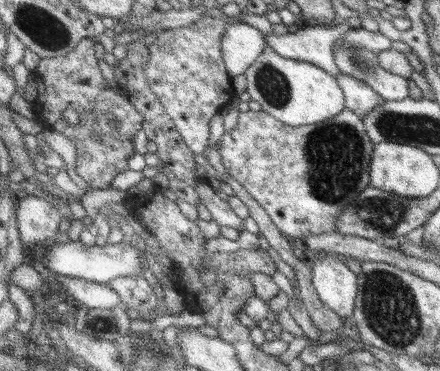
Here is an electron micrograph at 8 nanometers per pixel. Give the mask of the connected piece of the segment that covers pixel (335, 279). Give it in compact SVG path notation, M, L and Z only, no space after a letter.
M312 256L312 283L325 307L342 321L352 318L357 295L357 275L333 256Z

